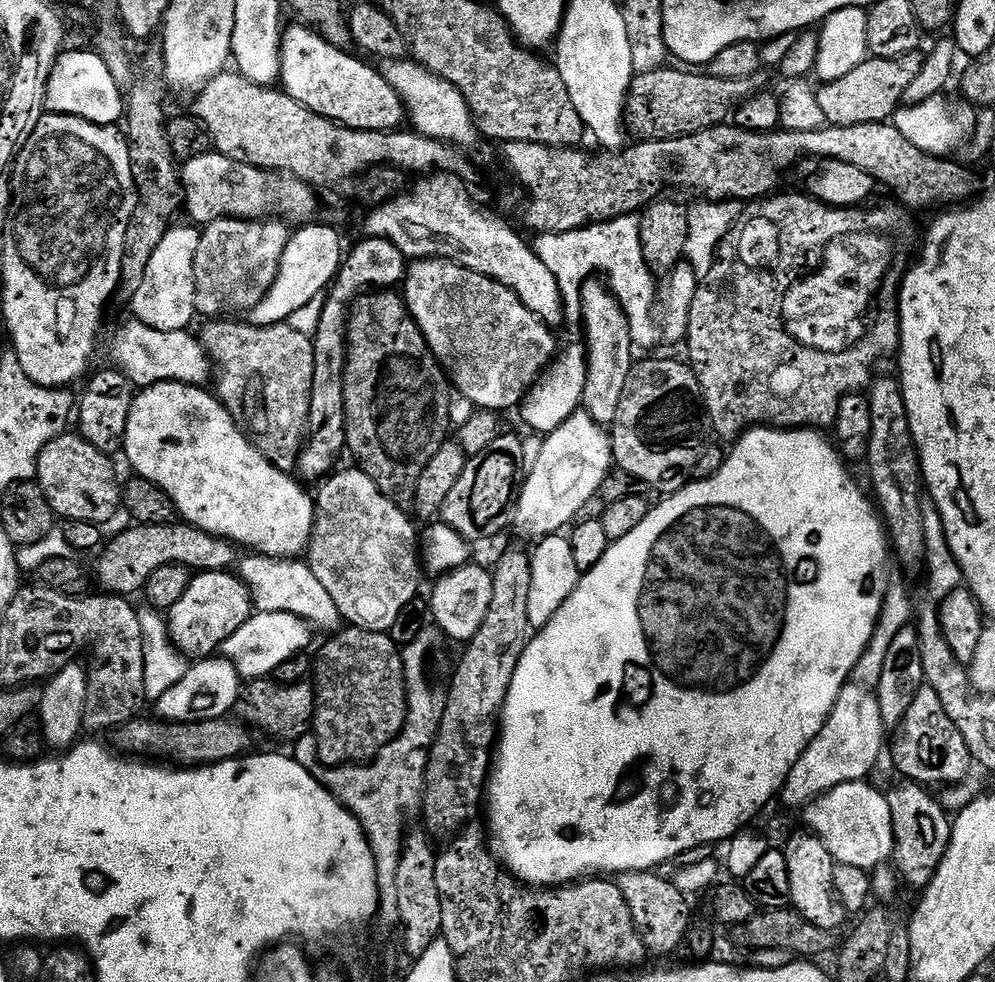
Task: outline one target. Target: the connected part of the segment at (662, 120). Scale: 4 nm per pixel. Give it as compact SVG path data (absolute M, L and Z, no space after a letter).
M663 66L653 72L642 72L633 75L632 85L628 87L628 98L624 102L624 122L629 133L632 132L641 141L674 140L678 136L693 136L707 128L716 128L725 123L747 98L765 87L760 74L753 74L747 79L731 80L730 78L712 77L700 70L685 70L683 67L670 68Z

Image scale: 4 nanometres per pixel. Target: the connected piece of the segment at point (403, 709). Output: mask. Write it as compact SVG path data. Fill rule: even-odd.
M348 626L329 636L332 637L314 656L316 717L312 719L312 728L314 736L316 732L316 752L320 755L319 763L324 766L362 764L373 760L381 748L393 743L400 731L405 731L408 700L402 652L398 646L396 649L388 632L371 632Z

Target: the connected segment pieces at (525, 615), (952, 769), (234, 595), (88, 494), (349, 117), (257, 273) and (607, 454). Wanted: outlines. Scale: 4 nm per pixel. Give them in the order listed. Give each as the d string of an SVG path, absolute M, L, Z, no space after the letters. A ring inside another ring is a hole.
M508 548L500 556L500 561L497 562L496 568L492 572L492 585L494 586L494 598L490 598L490 610L486 610L486 618L482 622L482 626L478 626L478 634L474 634L474 638L467 641L464 653L460 656L460 661L457 659L454 664L454 671L452 674L452 681L448 690L448 701L445 703L445 712L442 714L439 731L436 733L434 739L431 741L432 749L427 749L426 755L428 758L428 765L424 771L424 790L422 793L422 808L424 804L424 820L429 833L444 836L447 832L456 834L461 831L469 823L468 818L475 814L476 807L479 806L480 800L482 804L482 797L486 792L486 785L490 775L490 765L494 760L494 745L498 740L498 717L501 715L504 707L504 700L508 697L508 687L514 678L514 670L518 666L518 662L524 653L524 646L530 636L530 629L532 623L530 622L530 613L528 606L530 606L530 574L532 573L532 557L526 551L523 552L520 548Z
M921 686L918 694L914 694L914 702L910 702L910 710L906 710L906 718L902 718L899 728L895 729L896 741L891 741L892 760L901 772L901 777L921 786L953 786L959 784L969 775L968 767L974 761L958 726L950 722L946 710L942 710L942 701L938 694L927 686Z
M231 571L200 572L193 575L190 586L174 606L167 609L168 634L173 647L187 658L208 658L223 645L228 636L254 615L252 594Z
M65 432L55 437L40 451L36 466L36 482L46 494L51 510L62 520L90 521L92 524L106 526L122 506L122 488L116 478L116 470L107 453L96 449L76 432Z
M299 23L287 25L281 38L279 83L284 93L314 110L314 114L325 116L346 128L371 132L399 129L406 120L404 102L383 74L363 64L359 55L351 56L351 51L325 40L307 23Z
M225 218L215 220L200 233L198 254L194 258L194 282L196 283L196 310L204 318L232 318L236 312L251 313L252 307L267 292L276 275L280 255L288 245L290 228L283 219L261 218L258 220L237 220Z
M577 410L562 426L558 426L552 432L543 437L544 445L536 456L536 461L531 461L526 475L518 488L518 499L514 504L514 516L516 512L516 528L524 536L536 536L543 538L563 533L569 527L568 520L564 516L576 518L580 508L590 498L594 497L602 482L607 478L608 473L614 468L612 458L612 441L609 433L589 412Z

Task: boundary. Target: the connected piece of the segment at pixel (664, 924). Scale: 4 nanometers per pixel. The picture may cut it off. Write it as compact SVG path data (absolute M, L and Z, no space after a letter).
M655 871L621 872L618 883L622 890L622 898L626 898L626 906L630 906L630 914L636 923L638 935L642 938L645 949L652 952L672 952L681 947L683 936L692 922L694 912L688 909L689 897L679 892L673 881L667 876L656 876Z

